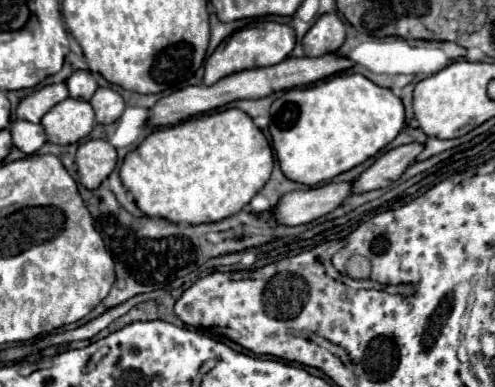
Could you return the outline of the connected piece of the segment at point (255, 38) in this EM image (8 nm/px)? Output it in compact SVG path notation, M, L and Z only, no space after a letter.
M258 22L250 28L242 28L238 32L234 32L230 38L226 38L216 50L214 54L206 60L206 72L204 72L204 84L212 86L212 82L218 82L220 78L240 72L240 70L248 70L248 68L260 68L260 66L272 66L282 62L294 48L294 30L286 24L278 24L278 22Z

